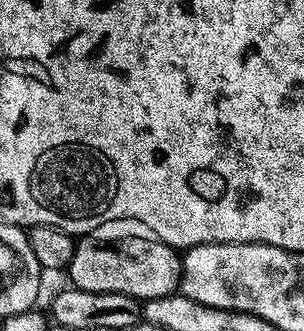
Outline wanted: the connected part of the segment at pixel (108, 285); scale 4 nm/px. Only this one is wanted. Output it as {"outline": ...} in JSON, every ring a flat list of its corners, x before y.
{"outline":[[106,220,99,228,92,228,75,240,75,248,65,265,65,272,71,275,70,283,90,292,116,292,133,296,136,300,152,300,170,296,178,287,179,260,172,253,172,247,155,233,154,228,141,220]]}

